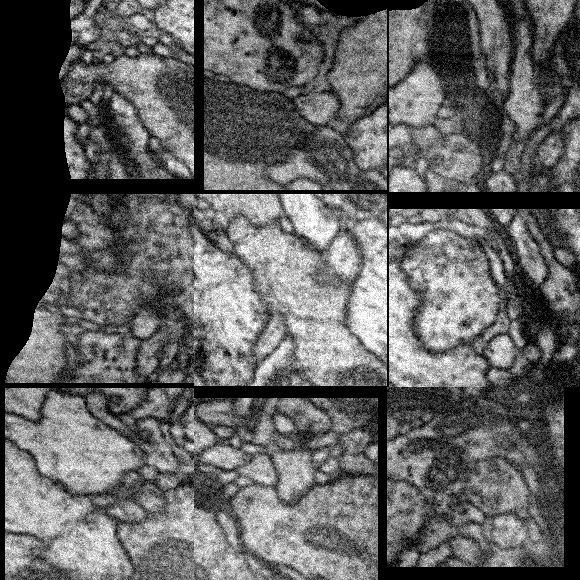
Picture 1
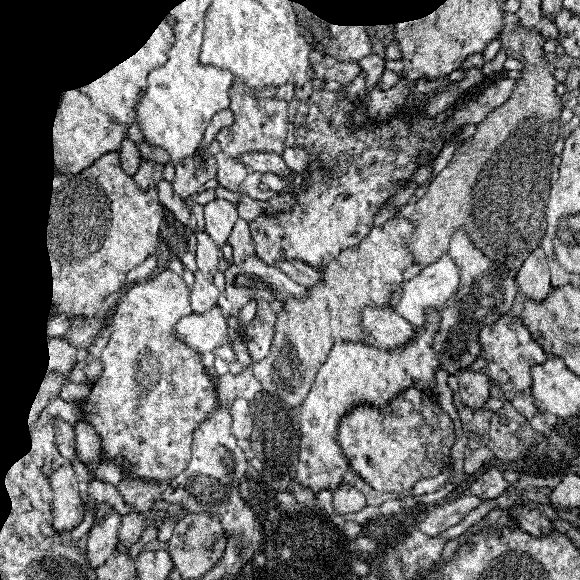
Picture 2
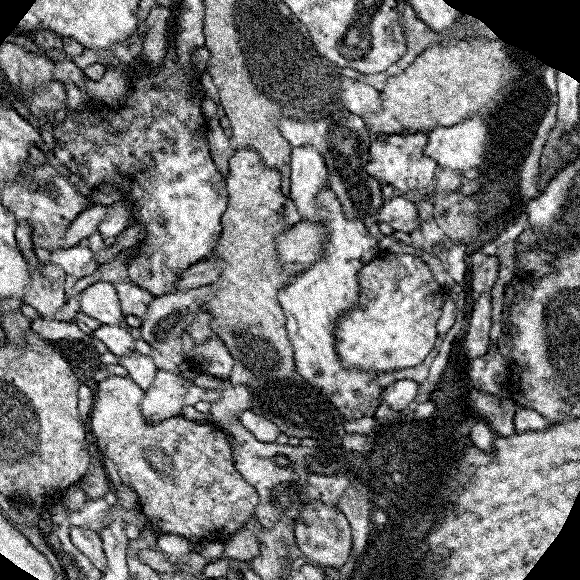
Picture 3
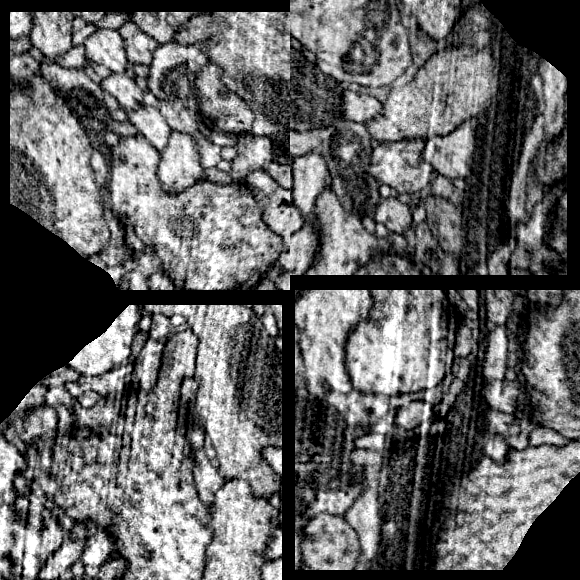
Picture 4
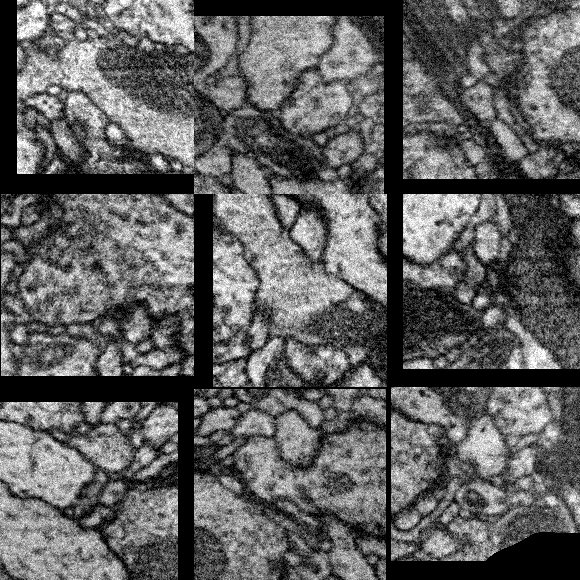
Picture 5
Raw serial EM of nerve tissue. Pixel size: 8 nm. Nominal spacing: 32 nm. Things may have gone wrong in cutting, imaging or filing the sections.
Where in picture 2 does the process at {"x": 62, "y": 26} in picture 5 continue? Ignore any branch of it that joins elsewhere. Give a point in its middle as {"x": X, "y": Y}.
{"x": 574, "y": 77}

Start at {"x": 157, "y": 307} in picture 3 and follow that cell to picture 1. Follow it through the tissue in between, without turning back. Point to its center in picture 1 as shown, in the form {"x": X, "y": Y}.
{"x": 259, "y": 404}

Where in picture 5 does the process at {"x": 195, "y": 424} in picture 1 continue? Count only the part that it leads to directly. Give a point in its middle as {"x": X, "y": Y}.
{"x": 163, "y": 423}

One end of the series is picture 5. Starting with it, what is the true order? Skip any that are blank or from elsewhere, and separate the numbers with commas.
5, 4, 3, 2, 1

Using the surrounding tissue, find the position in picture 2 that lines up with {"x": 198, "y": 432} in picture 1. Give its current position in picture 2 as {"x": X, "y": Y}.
{"x": 223, "y": 228}

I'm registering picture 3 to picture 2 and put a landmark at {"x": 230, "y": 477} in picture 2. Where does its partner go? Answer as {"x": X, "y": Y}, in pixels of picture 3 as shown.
{"x": 297, "y": 470}

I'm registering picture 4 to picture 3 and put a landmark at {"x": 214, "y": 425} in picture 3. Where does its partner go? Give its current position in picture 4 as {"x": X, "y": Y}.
{"x": 239, "y": 183}

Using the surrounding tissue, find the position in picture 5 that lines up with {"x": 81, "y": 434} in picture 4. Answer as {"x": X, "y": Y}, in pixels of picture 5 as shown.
{"x": 44, "y": 249}

